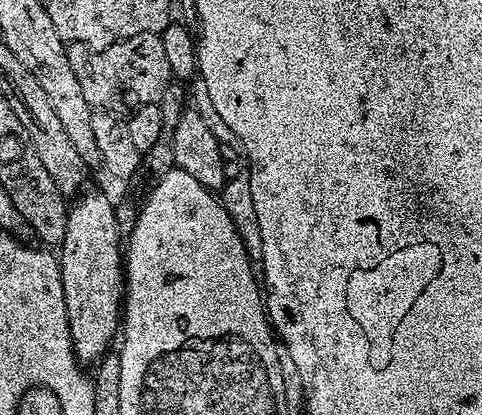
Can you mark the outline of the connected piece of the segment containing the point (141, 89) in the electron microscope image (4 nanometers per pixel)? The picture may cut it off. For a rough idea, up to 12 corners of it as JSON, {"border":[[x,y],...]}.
{"border":[[160,34],[68,43],[98,110],[152,106],[174,81]]}

